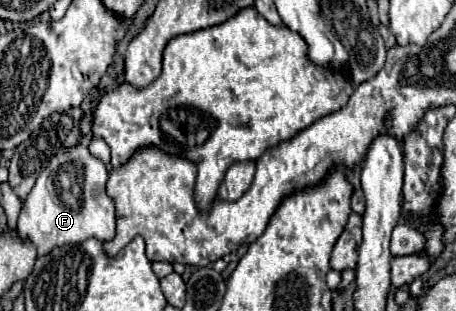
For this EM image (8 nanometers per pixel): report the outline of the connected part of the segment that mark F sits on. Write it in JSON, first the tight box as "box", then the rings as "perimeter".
{"box":[18,145,116,257],"perimeter":[[[76,145],[66,153],[56,153],[44,173],[38,175],[18,215],[20,239],[34,243],[38,257],[48,255],[54,247],[82,243],[90,237],[100,241],[110,241],[114,237],[116,209],[114,201],[106,195],[108,175],[102,175],[102,171],[106,171],[104,163],[92,157],[86,147]]]}

